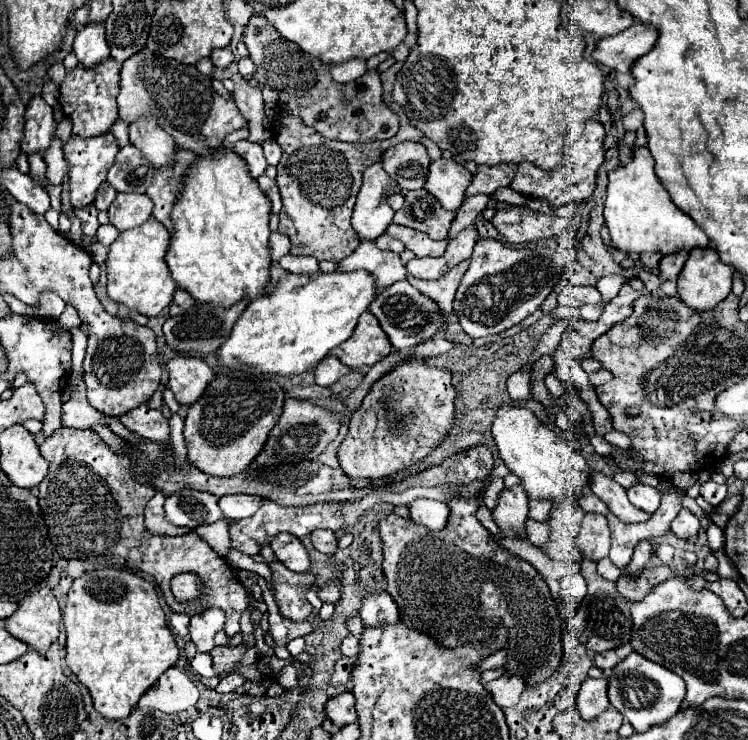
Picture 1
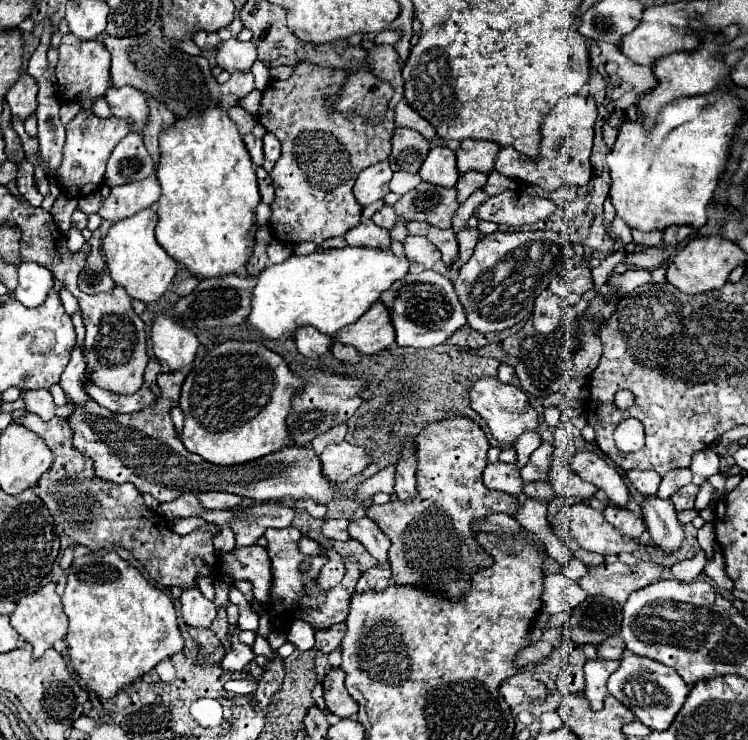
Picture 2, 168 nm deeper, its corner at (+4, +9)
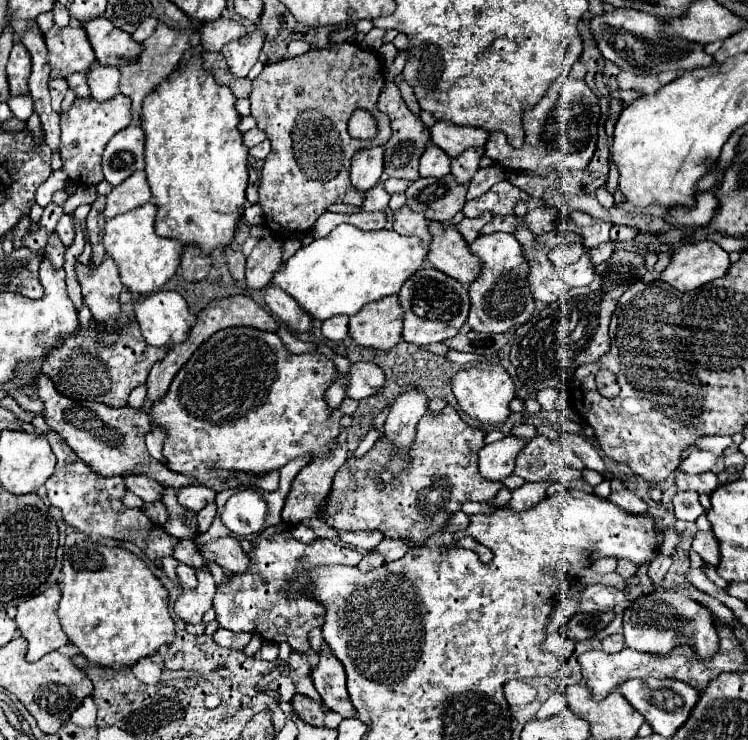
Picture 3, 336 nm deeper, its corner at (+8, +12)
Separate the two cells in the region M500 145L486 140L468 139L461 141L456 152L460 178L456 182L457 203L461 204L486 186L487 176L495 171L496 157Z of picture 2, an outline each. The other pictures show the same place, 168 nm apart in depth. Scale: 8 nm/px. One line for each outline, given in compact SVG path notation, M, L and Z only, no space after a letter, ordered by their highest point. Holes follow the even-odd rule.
M475 139L461 141L459 149L455 151L460 175L473 170L488 176L491 171L495 171L496 157L500 149L500 145L492 141Z
M468 171L467 174L460 175L458 182L456 182L457 189L457 203L461 204L474 194L474 192L483 189L486 186L487 175L481 174L477 171Z

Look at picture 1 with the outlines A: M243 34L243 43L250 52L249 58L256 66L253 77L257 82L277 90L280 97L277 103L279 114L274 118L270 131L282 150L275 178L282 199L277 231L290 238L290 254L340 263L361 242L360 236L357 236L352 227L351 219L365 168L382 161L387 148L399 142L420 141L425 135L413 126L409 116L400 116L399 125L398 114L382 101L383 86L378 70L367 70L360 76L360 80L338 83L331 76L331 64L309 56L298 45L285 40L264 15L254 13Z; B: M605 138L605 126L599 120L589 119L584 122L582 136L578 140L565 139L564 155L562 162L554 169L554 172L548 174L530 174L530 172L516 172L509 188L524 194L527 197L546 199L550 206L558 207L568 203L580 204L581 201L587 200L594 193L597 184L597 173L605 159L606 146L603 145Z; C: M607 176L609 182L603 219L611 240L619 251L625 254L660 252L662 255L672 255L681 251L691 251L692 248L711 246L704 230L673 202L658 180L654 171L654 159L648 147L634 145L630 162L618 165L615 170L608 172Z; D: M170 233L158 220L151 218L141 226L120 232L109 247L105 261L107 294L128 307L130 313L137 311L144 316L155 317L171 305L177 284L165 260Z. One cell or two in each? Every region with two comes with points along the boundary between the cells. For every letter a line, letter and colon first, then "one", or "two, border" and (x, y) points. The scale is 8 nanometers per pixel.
A: two, border (279, 114), (292, 113), (321, 135), (349, 142), (370, 142), (391, 137), (399, 125)
B: one
C: one
D: one

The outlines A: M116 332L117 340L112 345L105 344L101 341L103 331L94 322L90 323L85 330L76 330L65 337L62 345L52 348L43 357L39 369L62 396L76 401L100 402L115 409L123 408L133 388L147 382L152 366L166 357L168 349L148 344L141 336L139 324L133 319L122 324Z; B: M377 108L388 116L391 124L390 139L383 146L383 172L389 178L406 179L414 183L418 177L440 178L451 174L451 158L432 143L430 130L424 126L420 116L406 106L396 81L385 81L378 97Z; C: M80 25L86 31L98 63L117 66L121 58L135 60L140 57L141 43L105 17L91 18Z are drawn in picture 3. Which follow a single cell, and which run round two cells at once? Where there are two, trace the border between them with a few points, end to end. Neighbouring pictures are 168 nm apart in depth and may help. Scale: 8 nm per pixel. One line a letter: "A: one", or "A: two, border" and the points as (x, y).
A: one
B: two, border (430, 140), (418, 160), (420, 176)
C: one

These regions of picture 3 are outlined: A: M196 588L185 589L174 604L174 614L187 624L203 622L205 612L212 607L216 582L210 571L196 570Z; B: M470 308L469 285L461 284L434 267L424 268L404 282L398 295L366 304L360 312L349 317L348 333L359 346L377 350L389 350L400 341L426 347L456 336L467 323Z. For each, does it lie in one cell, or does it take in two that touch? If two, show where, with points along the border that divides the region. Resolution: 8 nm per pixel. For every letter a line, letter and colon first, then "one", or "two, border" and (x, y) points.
A: one
B: two, border (398, 295), (399, 304), (404, 313), (401, 329), (403, 340)

